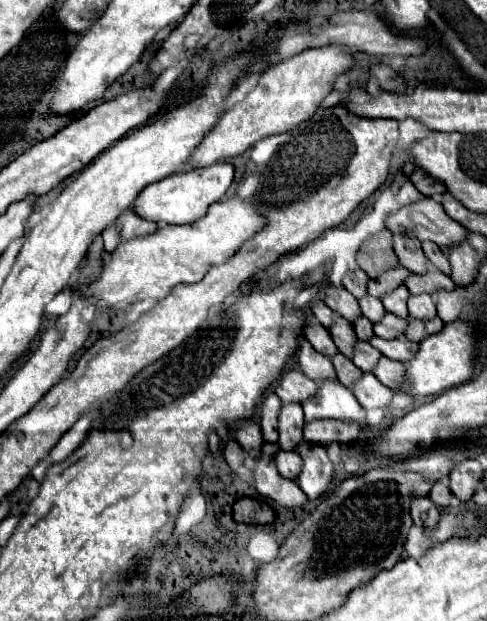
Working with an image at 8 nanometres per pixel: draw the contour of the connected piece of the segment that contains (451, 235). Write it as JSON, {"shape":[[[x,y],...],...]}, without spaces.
{"shape":[[[422,197],[410,205],[404,205],[396,213],[386,217],[386,227],[392,233],[414,233],[420,241],[434,241],[440,249],[448,249],[466,237],[466,229],[448,217],[440,203],[430,197]]]}

